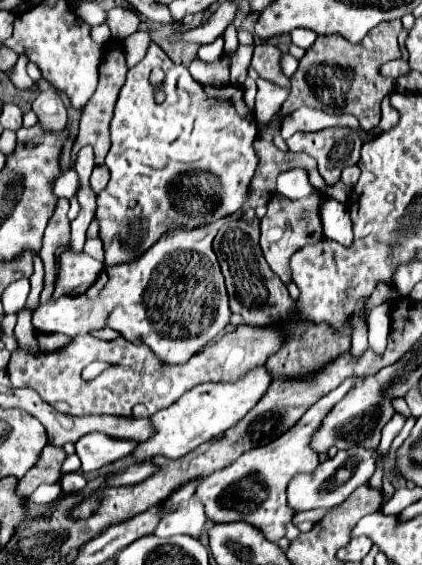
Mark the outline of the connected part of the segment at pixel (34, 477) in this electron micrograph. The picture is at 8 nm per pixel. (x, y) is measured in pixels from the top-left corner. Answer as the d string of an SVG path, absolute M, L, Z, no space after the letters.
M48 443L40 455L40 461L34 465L34 469L30 469L24 475L24 479L18 481L16 493L22 497L28 497L42 483L58 483L60 481L60 465L64 459L66 459L64 447L54 447Z

